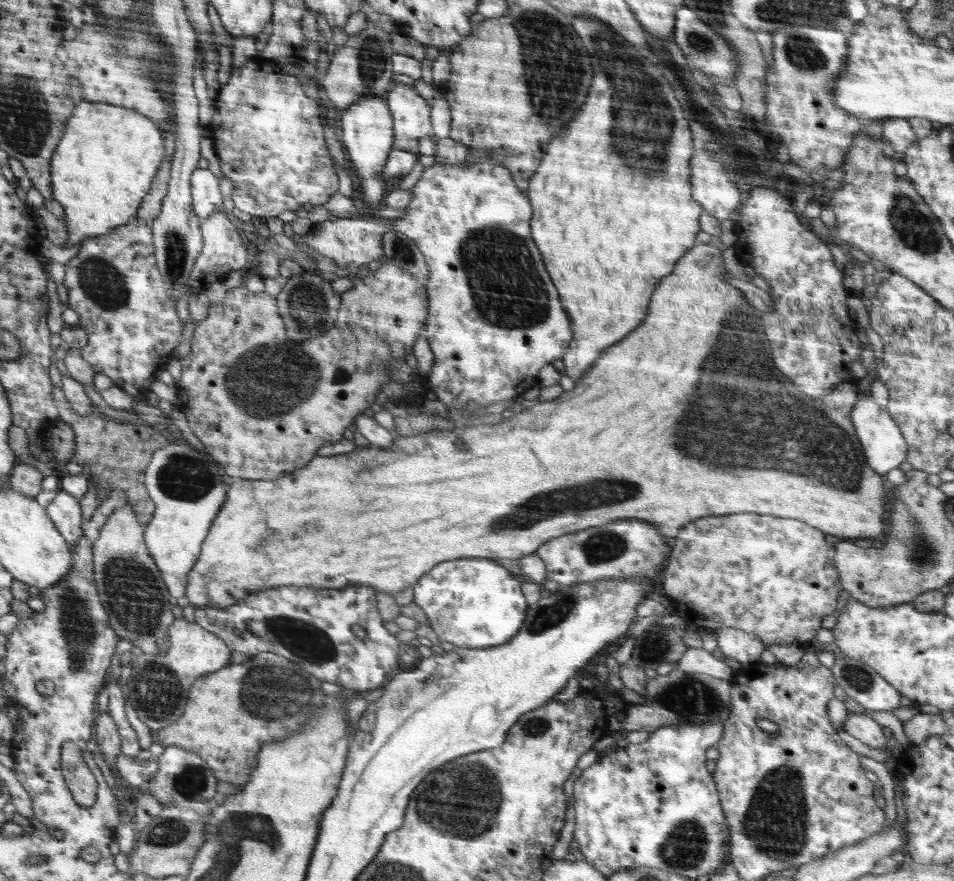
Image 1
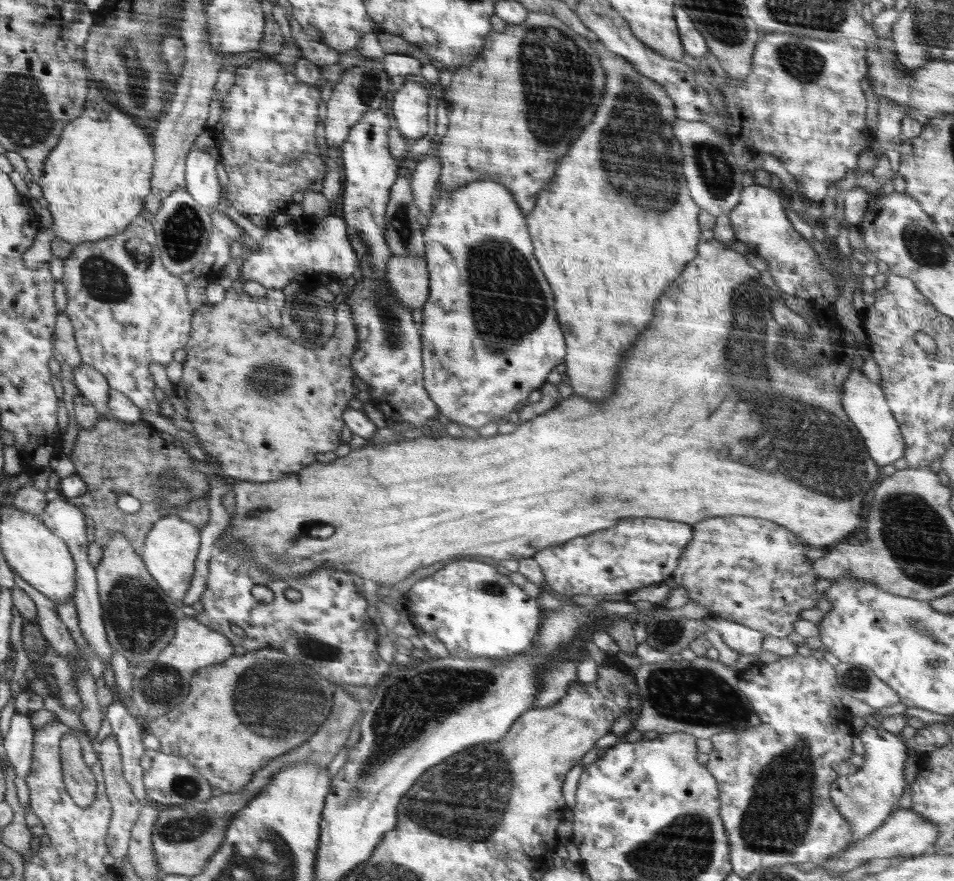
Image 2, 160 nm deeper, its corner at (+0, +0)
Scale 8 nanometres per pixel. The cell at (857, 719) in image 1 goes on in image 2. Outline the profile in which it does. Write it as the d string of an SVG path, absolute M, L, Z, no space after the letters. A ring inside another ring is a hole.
M864 725L862 728L858 729L856 728L855 734L860 738L860 740L864 744L865 748L865 761L861 768L858 768L857 773L855 775L850 776L842 776L838 778L837 780L834 780L831 784L831 801L833 802L833 805L836 807L836 810L840 812L840 814L850 823L851 826L851 833L852 833L852 840L849 842L848 846L844 849L848 849L848 847L856 844L859 840L862 840L865 836L868 836L871 832L874 832L882 823L884 820L886 820L891 814L894 814L898 809L898 804L900 804L900 801L903 797L902 794L904 794L904 789L906 788L906 780L904 779L904 764L906 764L906 758L908 756L907 754L907 748L905 747L905 744L902 742L902 740L899 738L898 735L886 732L882 727L874 727L873 725Z

